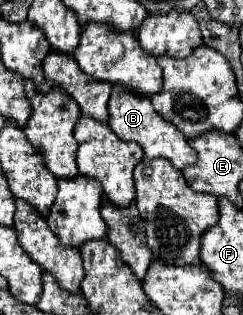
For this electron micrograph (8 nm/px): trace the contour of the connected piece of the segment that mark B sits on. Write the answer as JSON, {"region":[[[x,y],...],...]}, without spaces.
{"region":[[[113,86],[111,98],[109,98],[109,126],[111,130],[123,140],[123,142],[137,142],[145,158],[165,158],[169,160],[177,170],[183,170],[187,166],[193,166],[197,160],[195,150],[191,150],[189,142],[171,126],[169,122],[163,122],[155,108],[151,106],[149,98],[135,98],[131,90],[123,90],[121,86]]]}

